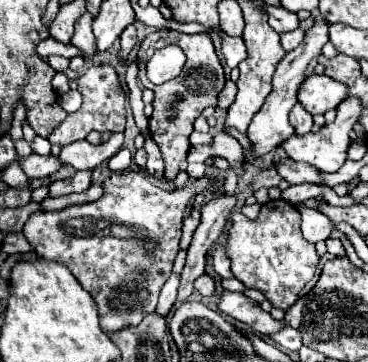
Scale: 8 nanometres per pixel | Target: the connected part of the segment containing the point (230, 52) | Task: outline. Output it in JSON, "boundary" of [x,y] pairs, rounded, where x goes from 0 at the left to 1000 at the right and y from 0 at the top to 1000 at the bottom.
{"boundary":[[[598,97],[603,102],[603,152],[614,163],[614,180],[625,191],[647,185],[668,163],[668,130],[652,102],[625,102],[625,97]]]}

